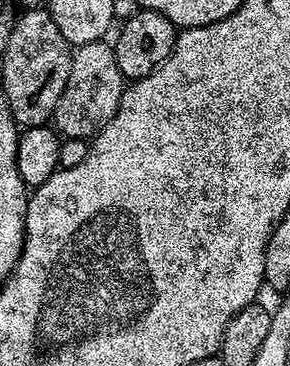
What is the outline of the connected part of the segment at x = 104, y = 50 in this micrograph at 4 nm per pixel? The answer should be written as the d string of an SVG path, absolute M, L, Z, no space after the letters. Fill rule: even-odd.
M99 41L73 48L68 85L64 85L64 93L60 93L60 101L56 101L52 116L53 126L59 136L89 140L97 135L102 126L117 113L123 90L124 80L116 65L114 48L109 42Z

